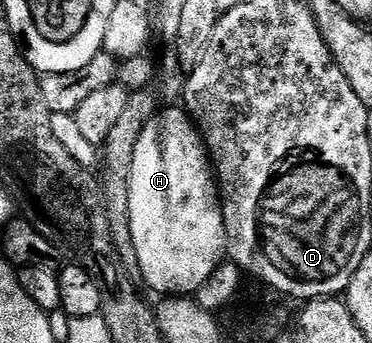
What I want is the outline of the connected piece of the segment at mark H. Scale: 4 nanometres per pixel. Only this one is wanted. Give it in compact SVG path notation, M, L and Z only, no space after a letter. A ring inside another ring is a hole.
M178 106L159 111L144 126L140 142L136 142L130 189L124 193L124 200L130 207L130 240L134 243L134 256L138 259L138 268L147 286L154 292L163 292L161 295L166 298L186 298L197 293L204 282L208 282L210 275L223 263L228 245L210 153L202 142L202 135L194 127L193 120L181 107L174 107Z

